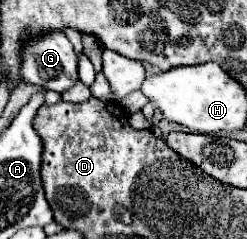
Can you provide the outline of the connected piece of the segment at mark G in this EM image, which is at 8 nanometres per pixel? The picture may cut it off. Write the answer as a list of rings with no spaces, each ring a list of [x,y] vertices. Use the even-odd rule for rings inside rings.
[[[46,31],[46,35],[38,35],[36,41],[26,39],[26,45],[22,45],[22,63],[20,63],[20,77],[32,85],[42,85],[52,91],[66,91],[76,81],[76,53],[72,49],[72,43],[66,39],[62,31]]]

